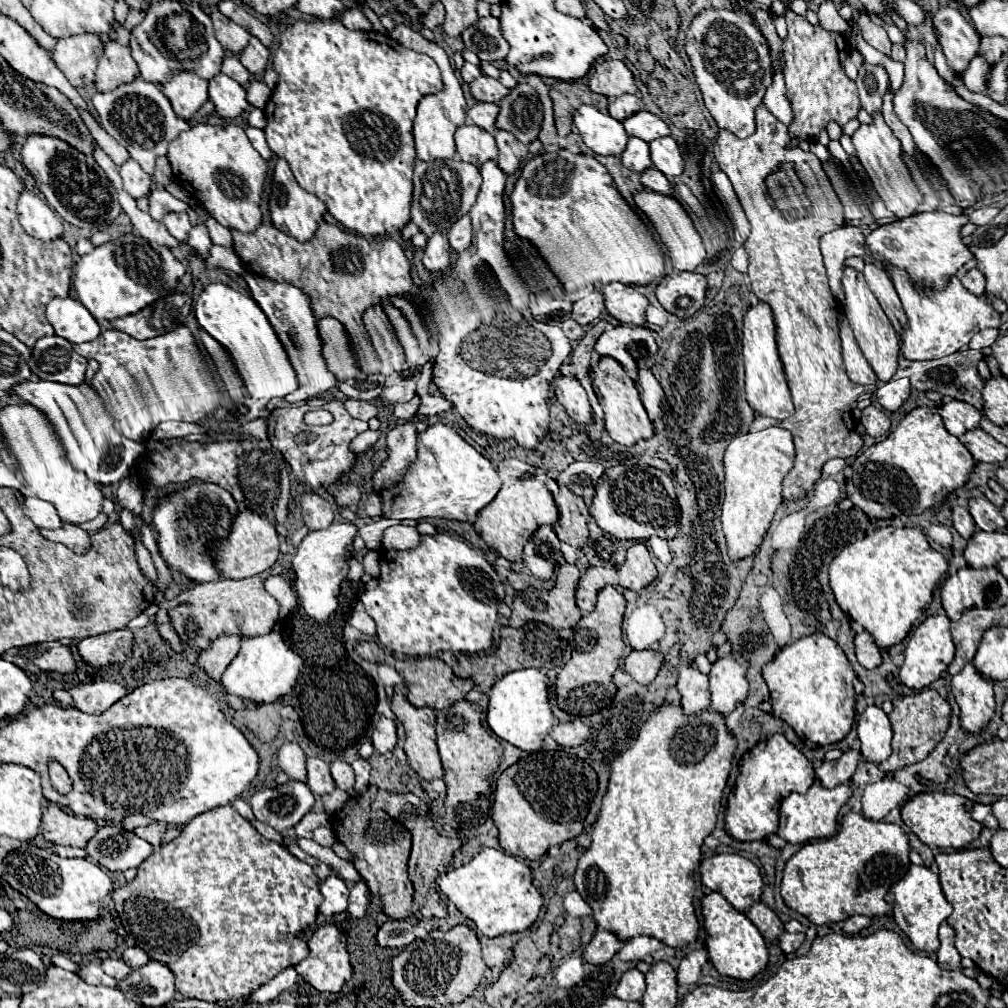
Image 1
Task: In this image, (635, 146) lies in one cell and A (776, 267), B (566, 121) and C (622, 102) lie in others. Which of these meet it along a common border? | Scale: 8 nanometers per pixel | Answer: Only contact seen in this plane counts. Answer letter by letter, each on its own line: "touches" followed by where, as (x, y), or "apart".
A: apart
B: apart
C: apart

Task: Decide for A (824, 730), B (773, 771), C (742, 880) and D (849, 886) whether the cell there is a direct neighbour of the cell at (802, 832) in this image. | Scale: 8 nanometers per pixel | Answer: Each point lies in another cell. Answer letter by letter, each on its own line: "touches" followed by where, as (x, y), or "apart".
A: apart
B: touches (788, 795)
C: apart
D: touches (822, 838)

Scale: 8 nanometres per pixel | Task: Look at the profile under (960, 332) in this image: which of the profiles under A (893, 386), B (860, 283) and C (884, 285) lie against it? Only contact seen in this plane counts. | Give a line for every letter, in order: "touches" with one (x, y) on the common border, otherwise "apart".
A: apart
B: touches (899, 345)
C: touches (898, 296)

